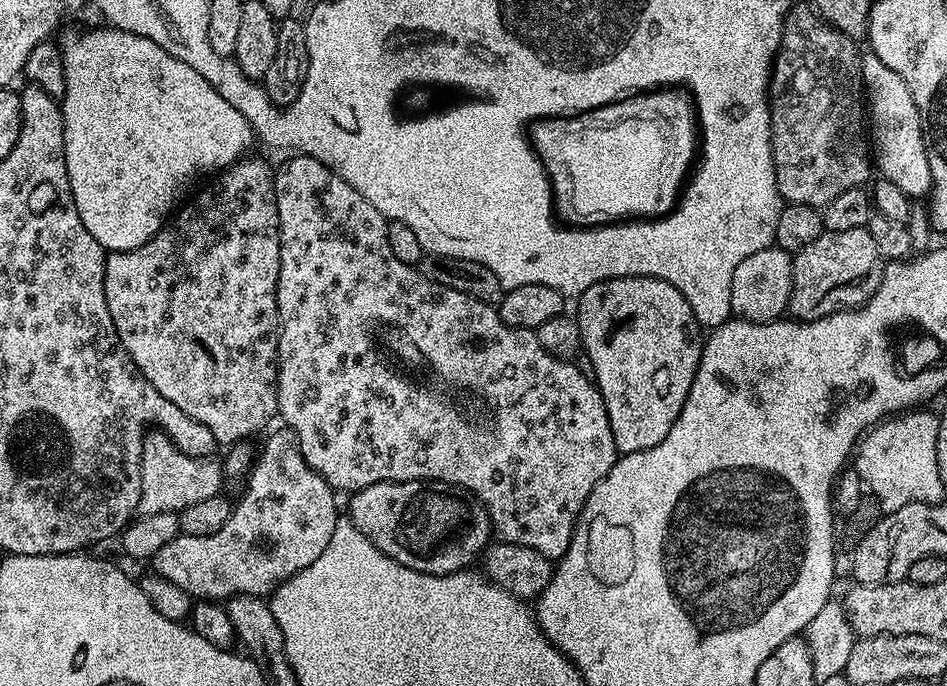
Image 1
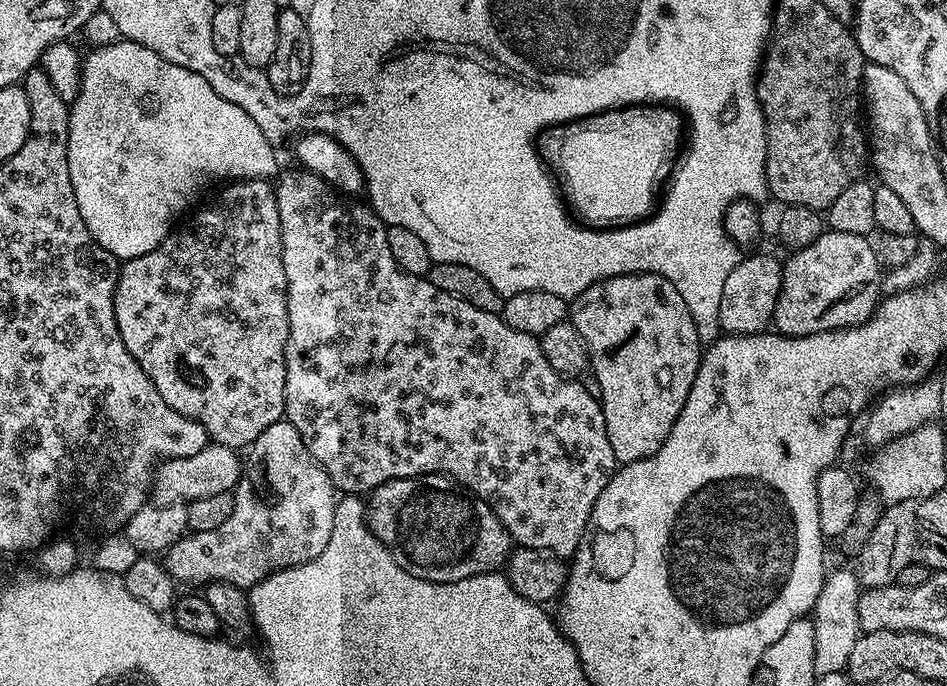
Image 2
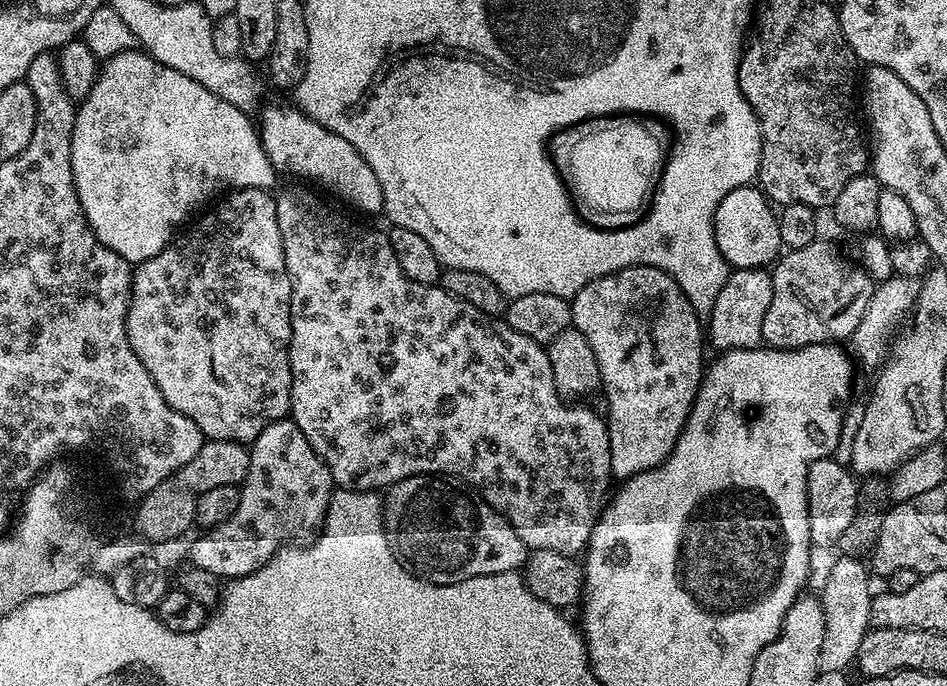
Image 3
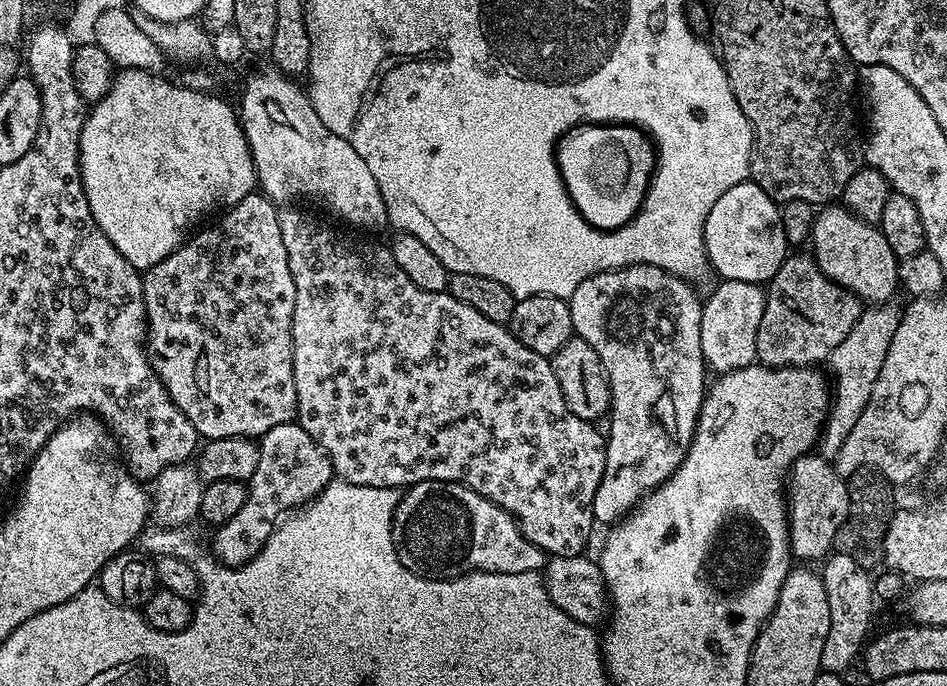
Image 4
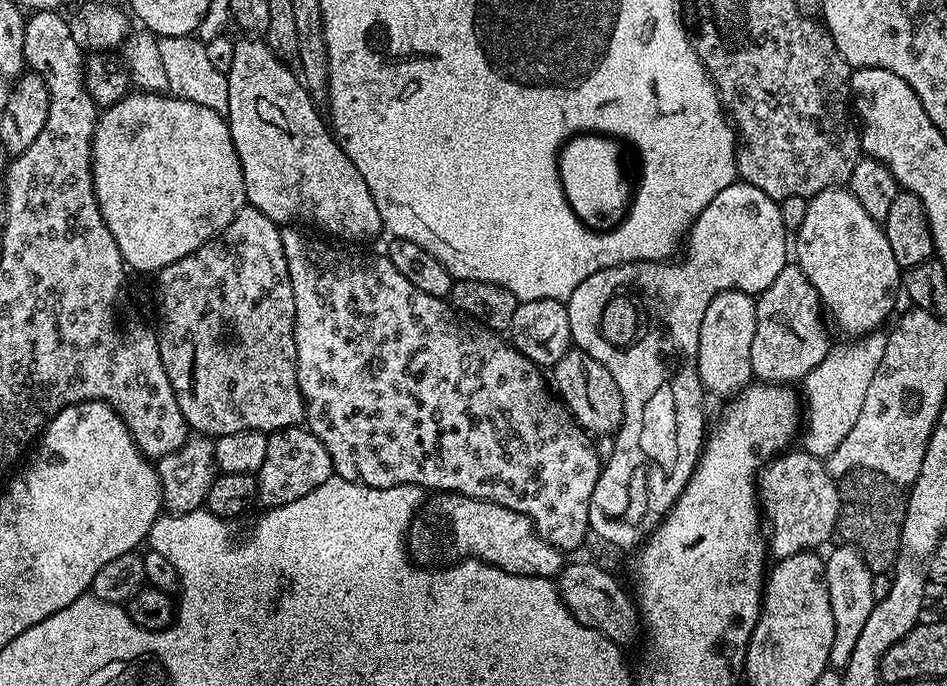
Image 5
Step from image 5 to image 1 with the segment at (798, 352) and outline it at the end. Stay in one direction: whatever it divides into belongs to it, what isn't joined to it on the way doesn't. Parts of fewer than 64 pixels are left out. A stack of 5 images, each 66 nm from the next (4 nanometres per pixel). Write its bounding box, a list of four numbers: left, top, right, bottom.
[788,228,882,320]

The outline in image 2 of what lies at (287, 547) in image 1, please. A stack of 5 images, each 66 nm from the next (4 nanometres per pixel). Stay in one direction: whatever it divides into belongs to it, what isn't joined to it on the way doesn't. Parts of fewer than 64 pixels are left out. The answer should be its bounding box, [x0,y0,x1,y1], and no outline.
[162,418,338,589]

